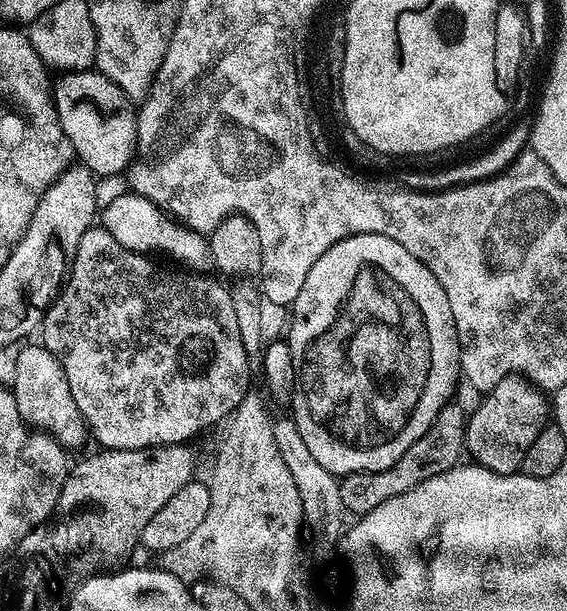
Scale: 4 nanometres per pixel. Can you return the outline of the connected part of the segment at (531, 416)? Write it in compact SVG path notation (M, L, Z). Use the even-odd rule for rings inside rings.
M506 375L467 416L465 451L472 464L498 475L514 475L521 467L521 452L533 445L537 433L549 423L549 399L521 375Z

